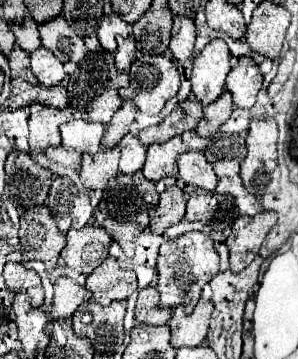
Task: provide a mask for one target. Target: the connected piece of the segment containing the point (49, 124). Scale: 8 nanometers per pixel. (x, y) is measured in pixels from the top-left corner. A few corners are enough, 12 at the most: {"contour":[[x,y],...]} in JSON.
{"contour":[[30,106],[32,154],[60,146],[64,110]]}

